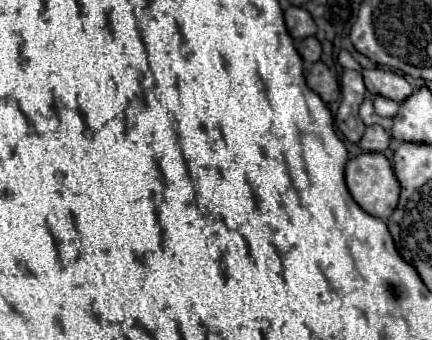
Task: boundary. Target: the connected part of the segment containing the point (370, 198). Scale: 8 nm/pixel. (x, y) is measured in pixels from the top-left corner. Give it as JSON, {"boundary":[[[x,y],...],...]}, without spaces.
{"boundary":[[[361,153],[355,159],[349,159],[345,165],[345,183],[357,205],[383,221],[391,217],[399,199],[399,183],[395,179],[393,167],[383,153]]]}

